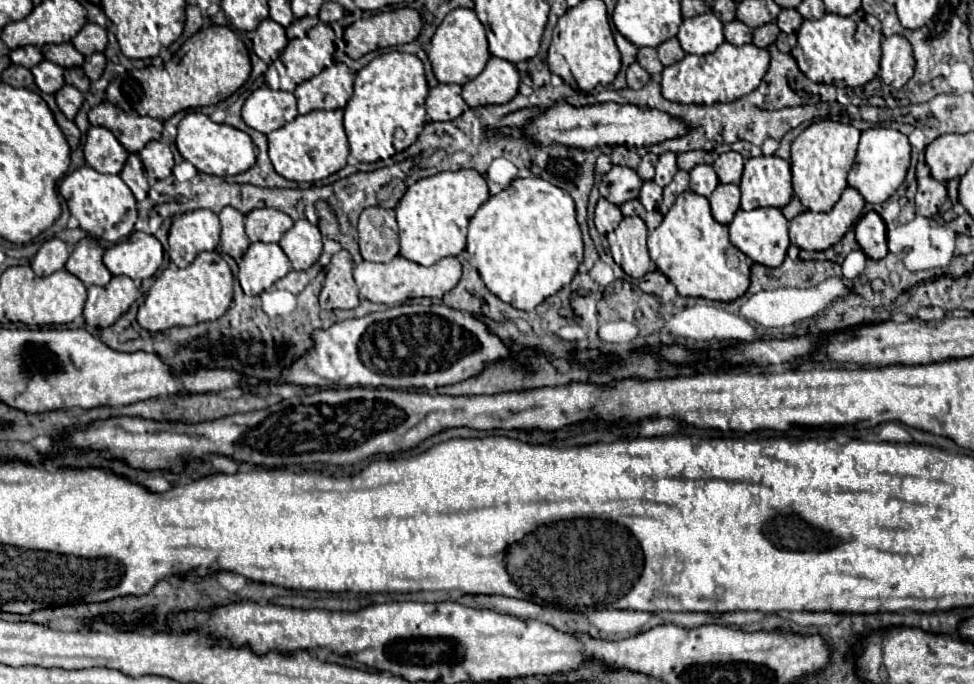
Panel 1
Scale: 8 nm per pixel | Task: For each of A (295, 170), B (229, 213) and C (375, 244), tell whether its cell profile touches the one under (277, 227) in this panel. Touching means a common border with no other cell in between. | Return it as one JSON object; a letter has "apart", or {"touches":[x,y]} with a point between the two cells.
{"A":"apart","B":{"touches":[245,231]},"C":"apart"}

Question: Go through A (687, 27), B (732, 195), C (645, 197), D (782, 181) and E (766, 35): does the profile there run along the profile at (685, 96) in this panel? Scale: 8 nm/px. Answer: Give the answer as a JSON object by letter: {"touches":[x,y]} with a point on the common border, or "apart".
{"A":{"touches":[707,53]},"B":"apart","C":"apart","D":"apart","E":{"touches":[758,46]}}

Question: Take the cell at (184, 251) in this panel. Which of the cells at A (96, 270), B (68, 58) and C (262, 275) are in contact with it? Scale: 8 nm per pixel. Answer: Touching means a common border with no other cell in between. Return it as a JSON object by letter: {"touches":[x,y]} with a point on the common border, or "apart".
{"A":"apart","B":"apart","C":"apart"}

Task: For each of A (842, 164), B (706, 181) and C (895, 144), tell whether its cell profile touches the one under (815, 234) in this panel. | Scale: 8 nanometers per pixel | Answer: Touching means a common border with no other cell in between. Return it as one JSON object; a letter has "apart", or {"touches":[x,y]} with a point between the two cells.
{"A":{"touches":[831,207]},"B":"apart","C":{"touches":[858,192]}}

